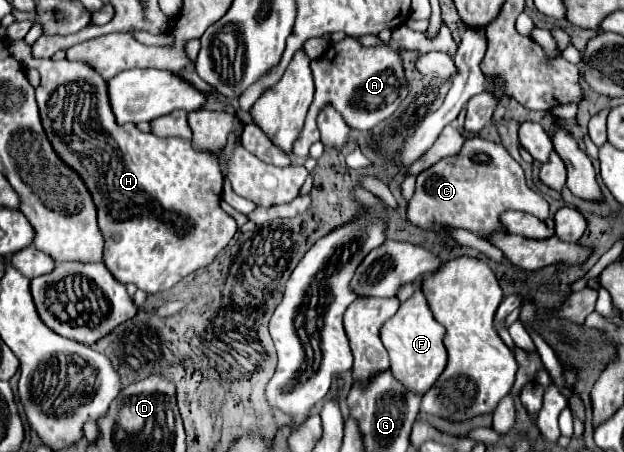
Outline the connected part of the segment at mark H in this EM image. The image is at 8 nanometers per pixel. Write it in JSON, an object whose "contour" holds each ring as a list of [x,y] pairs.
{"contour":[[[21,59],[25,67],[35,67],[41,73],[41,85],[37,87],[37,103],[39,103],[39,111],[41,111],[41,121],[43,127],[47,129],[47,135],[55,147],[55,151],[61,155],[61,159],[73,167],[83,181],[87,183],[95,205],[97,205],[97,219],[99,219],[99,229],[105,237],[105,265],[107,269],[113,273],[113,277],[121,283],[135,283],[141,291],[145,293],[159,293],[159,291],[167,291],[171,289],[177,281],[181,281],[185,275],[193,273],[195,269],[209,265],[215,255],[233,239],[233,235],[237,233],[237,223],[231,215],[227,215],[221,209],[221,195],[223,195],[223,177],[219,175],[219,165],[215,161],[213,155],[209,153],[199,153],[191,147],[189,141],[185,139],[161,139],[155,137],[153,133],[141,133],[135,125],[117,125],[115,123],[115,115],[111,111],[111,103],[107,99],[107,81],[89,65],[83,61],[69,61],[69,59],[61,59],[61,61],[53,61],[53,59]]]}

